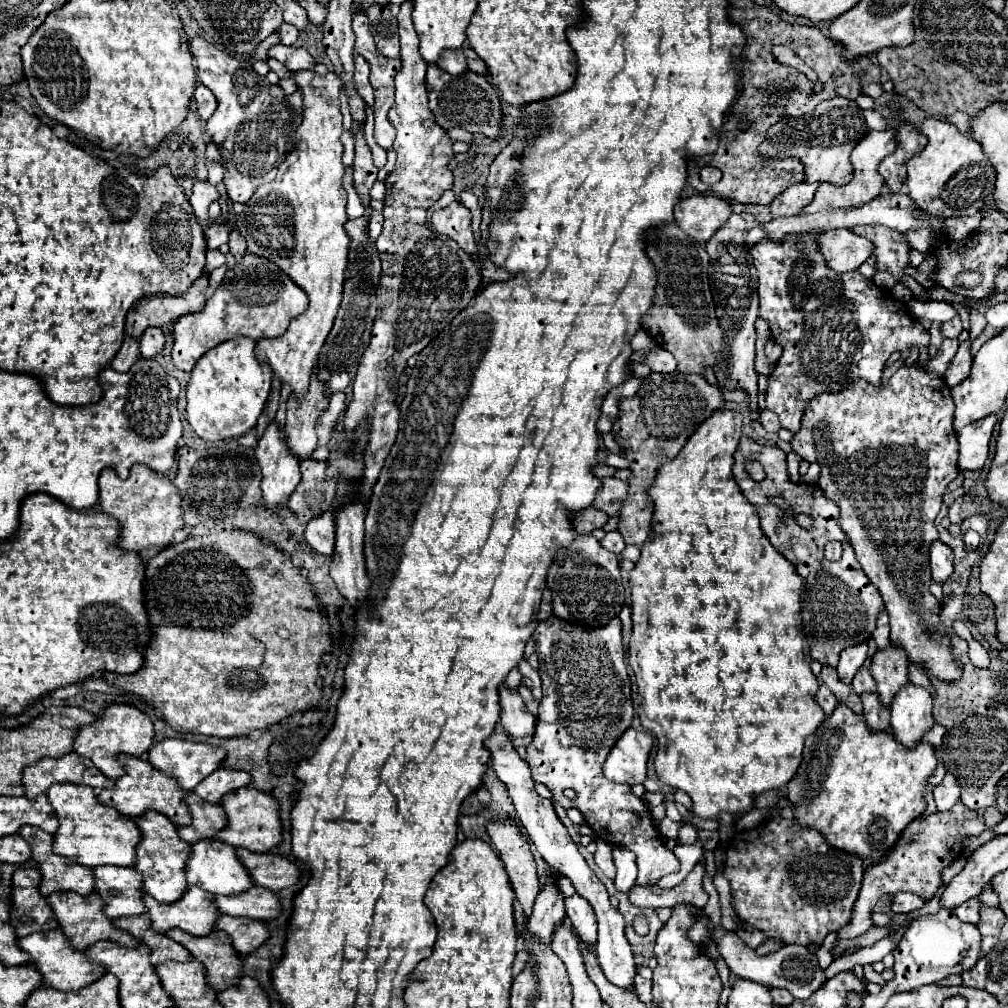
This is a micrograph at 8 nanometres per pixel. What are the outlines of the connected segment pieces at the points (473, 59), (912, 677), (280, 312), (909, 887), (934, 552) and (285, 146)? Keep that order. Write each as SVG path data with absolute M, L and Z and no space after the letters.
M469 45L463 47L463 53L465 53L465 59L467 59L467 67L469 67L469 71L475 71L475 73L481 73L481 75L489 75L485 63L481 61L481 57L479 57Z
M914 663L908 665L908 676L911 683L927 688L930 691L931 696L935 697L935 689L929 681L927 674L921 670L918 665L915 665Z
M245 253L241 263L237 263L231 273L239 273L239 279L225 281L211 295L207 305L199 313L183 315L173 327L173 365L181 371L191 371L201 355L205 355L215 345L245 335L251 339L271 339L281 337L291 319L307 309L309 299L301 287L297 287L289 275L285 275L275 263L253 253Z
M961 801L953 805L953 809L941 813L933 813L929 817L917 817L899 837L897 845L889 851L889 857L877 865L871 865L865 871L863 885L859 891L859 897L853 907L853 921L845 925L845 929L839 931L839 939L853 939L861 933L865 933L869 927L873 927L871 913L877 901L885 895L895 895L901 891L909 891L919 895L921 899L931 899L937 889L941 887L941 871L953 863L961 855L963 841L969 835L983 833L985 823L983 823L983 811L969 811Z
M941 541L931 545L931 571L935 583L945 583L953 573L953 551Z
M199 35L189 41L189 49L197 59L199 83L209 87L219 101L217 111L207 121L207 133L223 155L227 195L235 203L247 203L259 185L273 181L277 165L281 165L293 149L293 133L301 125L301 93L285 95L283 89L271 85L267 77L257 77L249 63L219 51Z

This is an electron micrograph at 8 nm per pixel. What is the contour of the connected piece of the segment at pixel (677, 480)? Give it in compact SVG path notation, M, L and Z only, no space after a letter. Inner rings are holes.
M717 411L709 421L699 425L697 433L689 437L681 453L665 463L657 477L653 487L649 489L649 497L653 499L655 511L651 519L653 533L641 547L641 557L635 563L635 569L631 571L631 617L633 617L633 635L629 645L629 665L637 679L637 693L641 697L639 701L639 719L641 725L651 731L657 737L657 755L655 755L655 769L657 777L675 789L685 791L693 799L693 811L697 817L703 819L715 819L721 811L737 813L737 811L749 811L753 807L753 801L759 793L767 789L779 789L789 783L793 777L793 771L797 771L797 765L801 763L803 743L805 737L811 735L817 725L825 719L821 713L821 707L813 701L813 693L817 691L819 683L815 675L811 673L811 655L809 655L809 643L803 635L801 625L801 577L797 575L791 561L781 557L781 553L775 551L775 547L769 543L769 539L763 535L759 527L757 509L741 497L741 491L737 489L737 483L733 481L733 453L737 451L741 439L741 413L737 411Z

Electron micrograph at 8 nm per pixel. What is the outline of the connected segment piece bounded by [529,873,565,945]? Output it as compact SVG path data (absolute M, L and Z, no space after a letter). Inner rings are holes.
M553 873L547 877L541 893L535 899L533 913L529 917L529 931L537 935L543 945L549 945L553 935L553 925L565 917L565 897L561 895Z

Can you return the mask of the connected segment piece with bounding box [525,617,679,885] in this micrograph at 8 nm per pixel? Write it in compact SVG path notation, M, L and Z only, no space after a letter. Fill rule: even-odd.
M549 617L537 625L533 637L543 681L537 727L525 757L533 781L543 783L563 809L579 809L597 837L615 847L631 849L637 855L637 885L655 885L663 875L677 873L679 859L663 845L645 801L635 797L629 785L609 781L601 771L609 749L633 721L619 617L601 629L585 629ZM565 787L571 787L577 799L567 799L563 795Z

